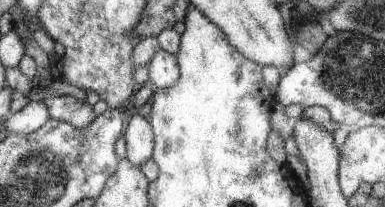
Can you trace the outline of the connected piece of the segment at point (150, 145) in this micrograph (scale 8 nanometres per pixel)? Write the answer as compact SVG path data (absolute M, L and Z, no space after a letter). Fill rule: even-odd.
M138 113L131 116L124 137L128 146L127 159L139 166L152 160L156 136L151 121L145 116Z

